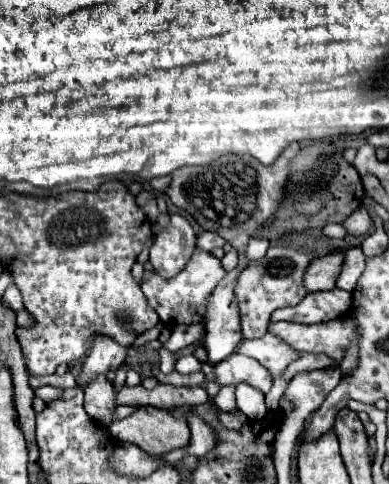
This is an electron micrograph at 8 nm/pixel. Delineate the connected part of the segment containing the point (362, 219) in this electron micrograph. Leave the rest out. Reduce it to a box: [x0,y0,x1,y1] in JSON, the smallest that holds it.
[341,206,371,236]

